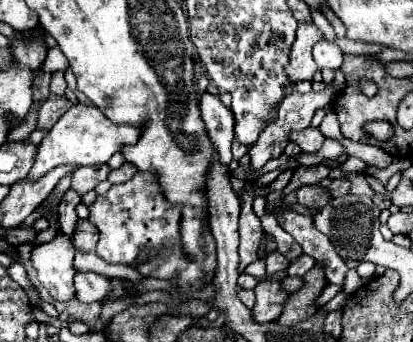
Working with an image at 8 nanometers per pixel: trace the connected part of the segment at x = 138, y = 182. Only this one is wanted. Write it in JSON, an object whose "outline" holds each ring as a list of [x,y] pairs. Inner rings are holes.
{"outline":[[[135,173],[133,179],[121,185],[111,185],[107,195],[97,197],[95,203],[89,207],[89,221],[99,231],[97,241],[97,255],[107,263],[123,263],[137,269],[143,277],[157,277],[157,279],[171,279],[175,277],[177,269],[183,269],[187,259],[183,257],[181,243],[179,243],[179,223],[181,211],[177,205],[171,205],[151,173]]]}

